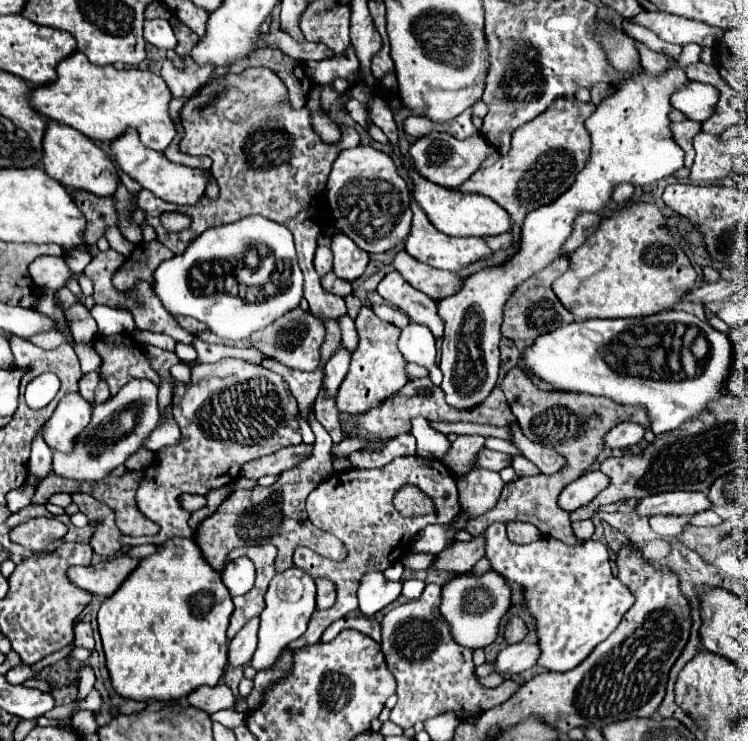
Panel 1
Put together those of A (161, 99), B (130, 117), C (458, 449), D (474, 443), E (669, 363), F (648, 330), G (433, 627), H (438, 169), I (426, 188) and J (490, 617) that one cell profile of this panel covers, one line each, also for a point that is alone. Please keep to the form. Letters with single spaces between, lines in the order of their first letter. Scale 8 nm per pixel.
A B
C D
E F
G
H
I
J

